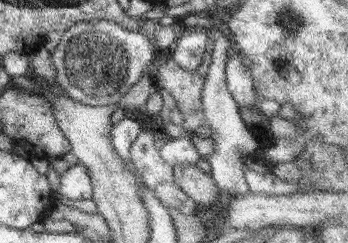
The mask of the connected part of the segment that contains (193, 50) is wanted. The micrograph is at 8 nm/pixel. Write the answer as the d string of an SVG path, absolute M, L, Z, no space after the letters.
M186 28L173 47L167 53L175 63L184 70L193 72L201 65L201 61L208 57L211 48L210 31L205 28Z

